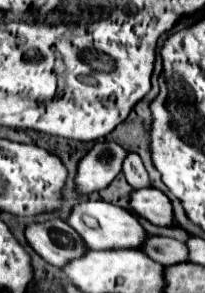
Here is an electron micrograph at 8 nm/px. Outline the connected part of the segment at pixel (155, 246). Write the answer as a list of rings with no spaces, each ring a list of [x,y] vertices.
[[[148,235],[146,241],[140,247],[142,253],[146,253],[150,259],[154,259],[160,265],[174,265],[188,261],[188,249],[184,243],[170,239],[170,237],[160,237],[160,235]]]

